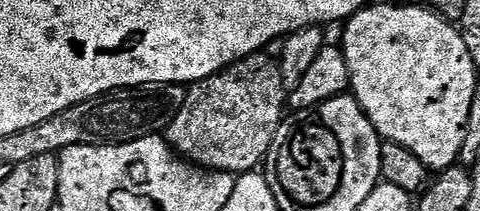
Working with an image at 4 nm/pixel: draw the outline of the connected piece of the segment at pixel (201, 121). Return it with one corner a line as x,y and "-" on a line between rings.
267,54
247,56
228,66
225,71
199,80
187,88
185,106
181,106
177,118
173,118
167,127
165,139
178,155
200,168
236,174
254,172
266,158
267,151
276,147
275,135
283,124
283,104
285,108
288,100
289,92
283,84
280,61
275,58
270,60

